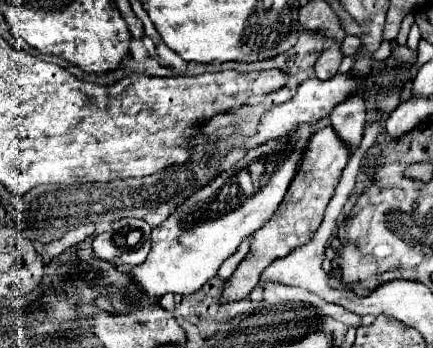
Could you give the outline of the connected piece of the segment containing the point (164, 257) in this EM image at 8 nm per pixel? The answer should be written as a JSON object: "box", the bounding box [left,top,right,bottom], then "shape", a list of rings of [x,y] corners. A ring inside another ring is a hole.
{"box":[131,123,315,299],"shape":[[[305,123],[299,125],[291,135],[267,141],[247,151],[237,165],[223,171],[207,187],[189,197],[169,219],[153,229],[153,249],[145,263],[131,269],[133,281],[137,281],[153,299],[161,299],[165,293],[187,295],[201,289],[211,277],[217,275],[221,263],[235,253],[243,237],[255,233],[261,223],[273,215],[279,201],[285,197],[291,179],[299,171],[313,131],[315,125]],[[257,159],[263,161],[263,173],[267,173],[267,181],[253,181],[255,191],[247,193],[247,189],[237,183],[237,175],[241,169],[249,169],[249,165]],[[201,221],[205,221],[205,225],[201,225]]]}

